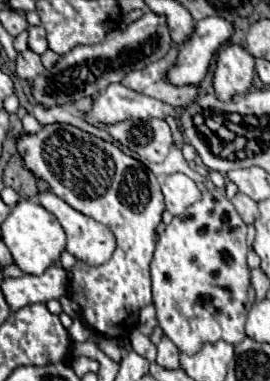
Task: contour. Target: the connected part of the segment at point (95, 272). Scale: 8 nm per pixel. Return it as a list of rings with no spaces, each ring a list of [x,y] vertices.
[[[51,124],[41,128],[39,134],[25,134],[19,138],[19,154],[25,156],[25,166],[33,170],[39,178],[43,178],[51,190],[65,200],[71,208],[79,210],[81,214],[95,218],[97,222],[109,226],[117,238],[117,248],[109,262],[101,266],[89,266],[77,260],[70,271],[69,292],[71,297],[79,304],[81,317],[87,326],[91,326],[95,332],[109,336],[109,338],[123,338],[129,336],[129,332],[135,328],[137,318],[133,318],[143,306],[151,304],[151,276],[149,276],[149,264],[153,258],[157,242],[157,224],[161,222],[161,214],[165,210],[163,194],[159,188],[157,178],[153,172],[143,166],[139,160],[123,154],[115,144],[105,142],[101,138],[95,138],[75,126],[67,124]]]

